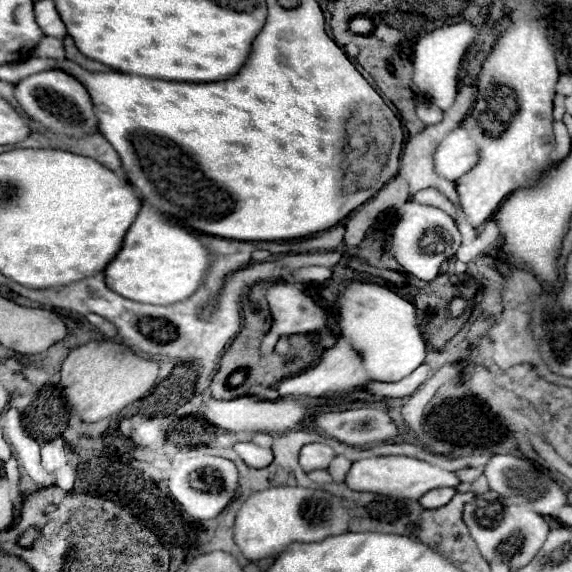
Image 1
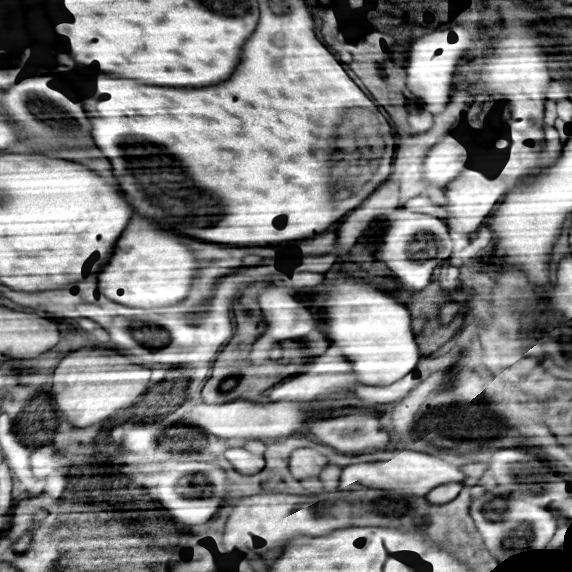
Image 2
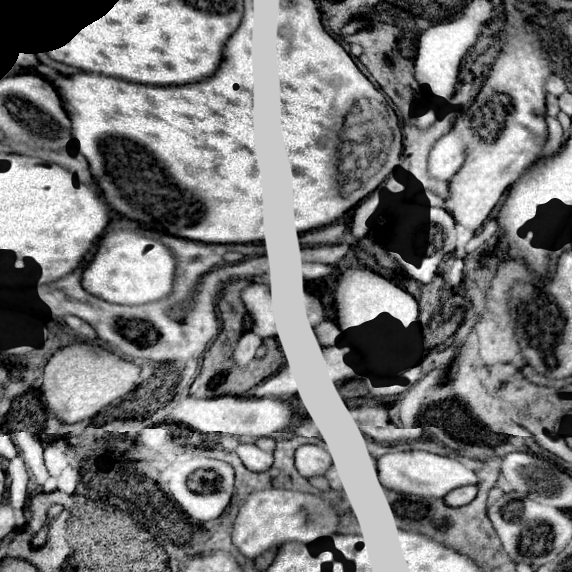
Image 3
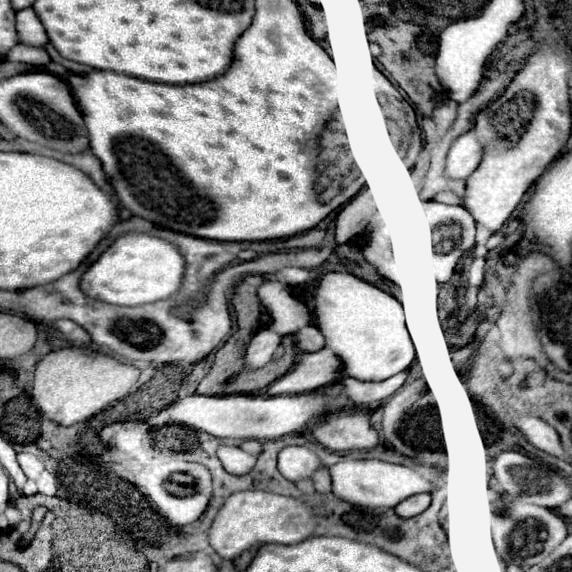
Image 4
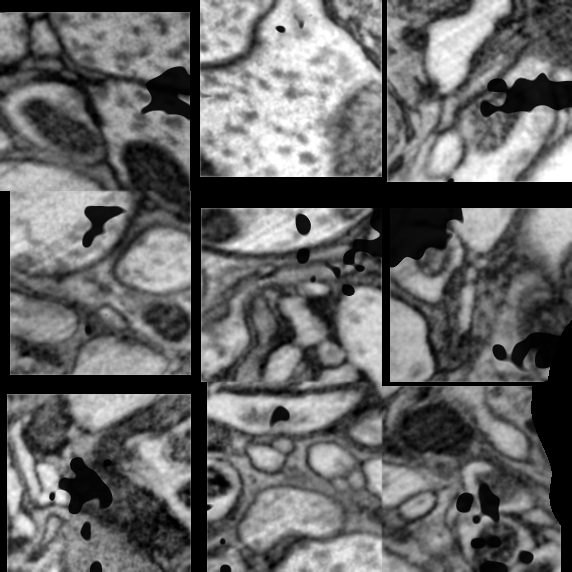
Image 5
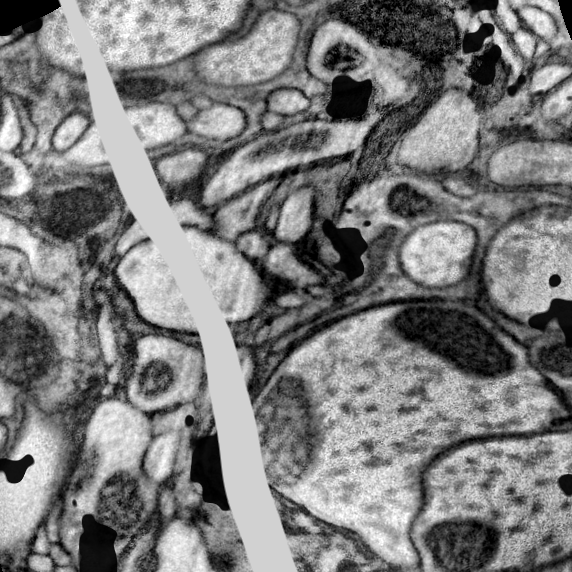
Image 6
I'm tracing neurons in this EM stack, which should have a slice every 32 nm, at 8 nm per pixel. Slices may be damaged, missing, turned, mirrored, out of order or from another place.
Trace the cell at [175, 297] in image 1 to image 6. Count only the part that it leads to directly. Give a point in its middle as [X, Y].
[434, 256]

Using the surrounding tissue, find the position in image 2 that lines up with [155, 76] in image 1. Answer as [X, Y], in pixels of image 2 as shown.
[147, 82]

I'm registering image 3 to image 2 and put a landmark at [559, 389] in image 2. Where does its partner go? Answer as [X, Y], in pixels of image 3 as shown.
[540, 396]

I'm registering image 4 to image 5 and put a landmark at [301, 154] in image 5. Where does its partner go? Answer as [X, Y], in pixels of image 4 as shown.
[278, 171]

